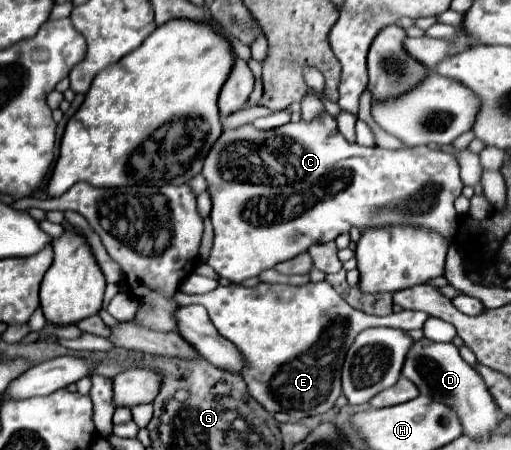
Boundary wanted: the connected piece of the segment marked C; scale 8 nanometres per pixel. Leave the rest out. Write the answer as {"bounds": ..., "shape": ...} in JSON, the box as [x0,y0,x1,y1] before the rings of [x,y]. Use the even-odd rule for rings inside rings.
{"bounds":[202,111,462,283],"shape":[[[326,111],[320,113],[316,119],[312,121],[298,121],[298,123],[286,123],[282,127],[276,129],[268,129],[268,131],[258,131],[252,125],[242,125],[238,129],[230,129],[224,131],[220,135],[220,139],[216,139],[216,143],[212,145],[212,151],[208,153],[208,159],[204,159],[204,169],[202,175],[206,177],[208,183],[208,193],[212,197],[212,213],[210,213],[210,221],[214,225],[214,245],[210,251],[210,259],[208,265],[216,271],[218,277],[224,277],[232,283],[242,283],[250,277],[260,275],[266,269],[272,269],[276,263],[288,261],[304,251],[308,251],[308,247],[316,245],[316,243],[328,243],[334,241],[338,235],[342,233],[350,233],[352,225],[358,227],[360,231],[376,229],[376,227],[386,227],[386,225],[412,225],[412,227],[424,227],[428,231],[436,231],[440,237],[444,237],[446,241],[454,241],[456,233],[458,233],[458,213],[454,209],[454,199],[462,193],[462,179],[460,179],[460,165],[456,161],[456,157],[452,153],[446,153],[442,149],[430,149],[426,145],[420,147],[404,147],[404,149],[382,149],[382,147],[362,147],[358,143],[352,145],[344,145],[348,143],[344,139],[344,135],[338,131],[336,119],[332,115],[328,115]]]}

